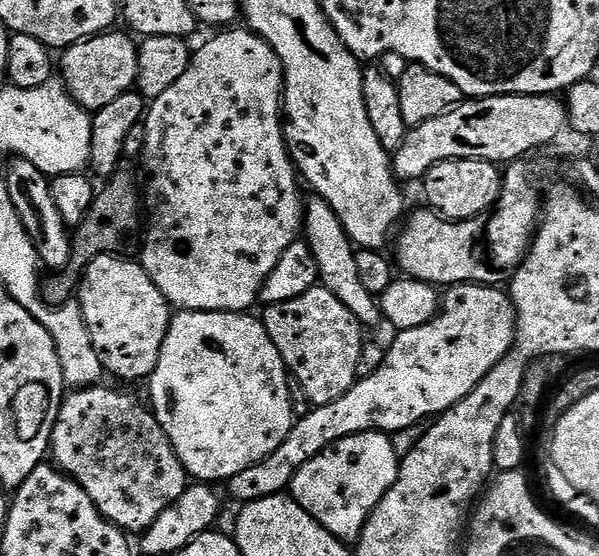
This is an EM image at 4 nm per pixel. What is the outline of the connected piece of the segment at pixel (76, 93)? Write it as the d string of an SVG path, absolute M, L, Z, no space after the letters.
M113 29L64 48L62 55L65 56L59 59L59 79L65 84L69 96L84 111L95 113L103 109L103 105L111 105L115 97L123 97L123 93L134 90L137 82L138 44L132 43L128 39L130 36L125 35Z

